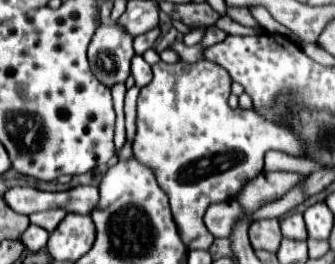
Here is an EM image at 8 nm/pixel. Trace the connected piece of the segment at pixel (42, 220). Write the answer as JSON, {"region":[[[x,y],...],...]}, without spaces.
{"region":[[[51,209],[51,211],[41,211],[41,213],[33,213],[33,215],[29,215],[29,219],[31,219],[31,223],[33,225],[39,225],[39,227],[43,227],[43,229],[47,229],[49,233],[61,223],[61,219],[65,217],[67,213],[63,211],[63,209]]]}

